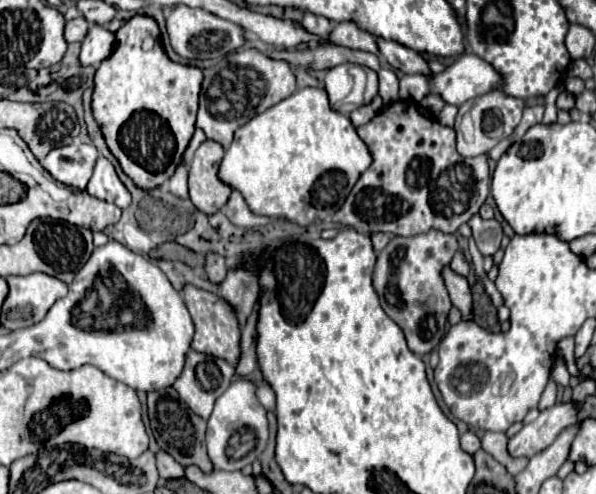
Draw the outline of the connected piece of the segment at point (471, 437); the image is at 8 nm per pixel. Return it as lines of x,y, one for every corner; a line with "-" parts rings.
467,431
467,433
461,435
461,449
463,449
465,453
473,455
479,447
481,447
481,441
479,441
479,437
477,437
473,431

